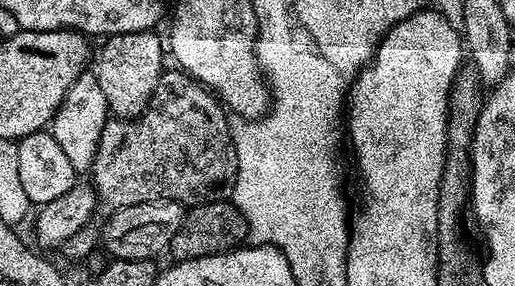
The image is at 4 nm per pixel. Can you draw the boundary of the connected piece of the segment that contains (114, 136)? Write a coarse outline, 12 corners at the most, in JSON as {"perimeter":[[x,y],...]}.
{"perimeter":[[179,68],[109,117],[90,177],[111,208],[219,202],[229,115]]}

